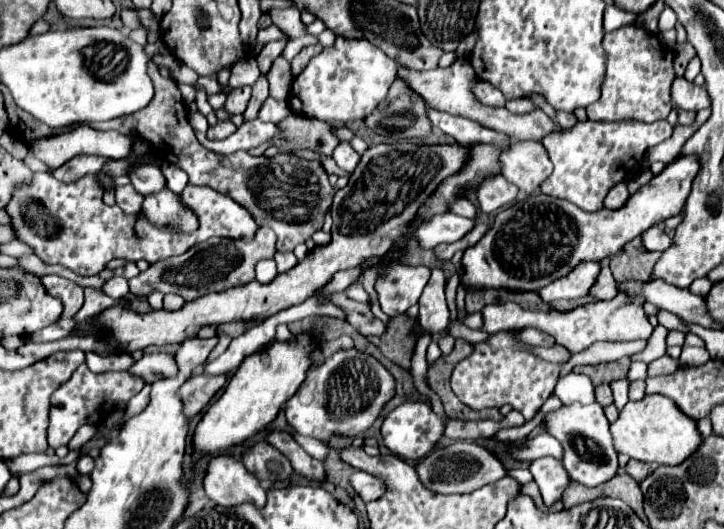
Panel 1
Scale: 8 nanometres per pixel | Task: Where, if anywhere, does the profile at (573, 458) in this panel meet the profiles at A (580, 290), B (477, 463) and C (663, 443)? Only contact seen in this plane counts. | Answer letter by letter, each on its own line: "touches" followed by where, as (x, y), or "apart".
A: apart
B: apart
C: touches (612, 439)

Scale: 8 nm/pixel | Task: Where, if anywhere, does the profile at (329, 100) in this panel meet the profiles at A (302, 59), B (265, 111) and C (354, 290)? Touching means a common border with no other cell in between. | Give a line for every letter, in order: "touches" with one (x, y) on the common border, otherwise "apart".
A: touches (307, 64)
B: touches (288, 105)
C: apart

